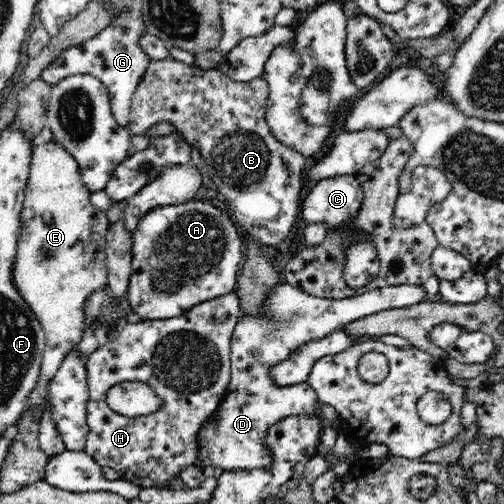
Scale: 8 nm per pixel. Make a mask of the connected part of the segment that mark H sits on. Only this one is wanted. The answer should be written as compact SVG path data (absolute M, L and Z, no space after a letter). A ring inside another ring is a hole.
M229 292L218 298L194 305L180 316L158 320L126 322L114 338L103 340L100 347L88 357L88 393L86 419L89 427L85 451L104 468L114 468L122 480L138 489L171 489L172 480L180 478L186 466L198 467L198 432L218 411L229 392L231 380L231 339L241 317L238 295ZM126 382L142 382L159 398L158 412L147 417L126 418L115 416L106 402L110 388ZM158 382L176 391L178 396L158 396Z

